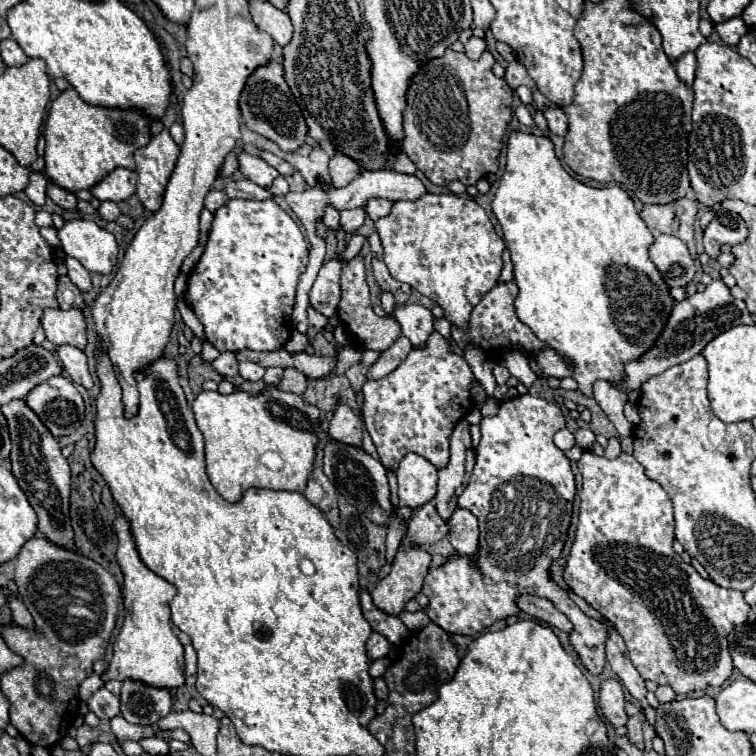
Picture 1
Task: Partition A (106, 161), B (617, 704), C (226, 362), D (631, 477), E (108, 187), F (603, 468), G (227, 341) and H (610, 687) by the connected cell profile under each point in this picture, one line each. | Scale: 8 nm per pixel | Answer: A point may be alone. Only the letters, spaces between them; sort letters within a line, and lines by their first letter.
A
B H
C
D F
E
G

